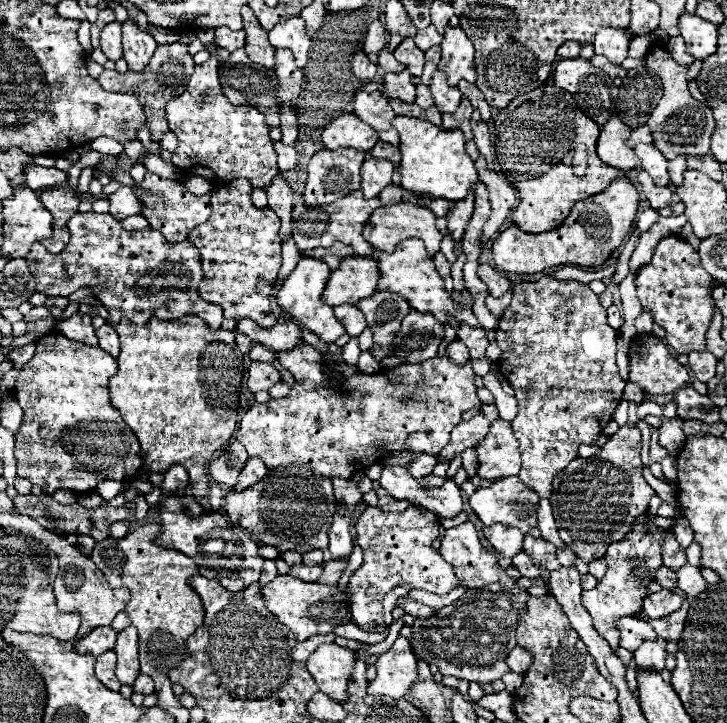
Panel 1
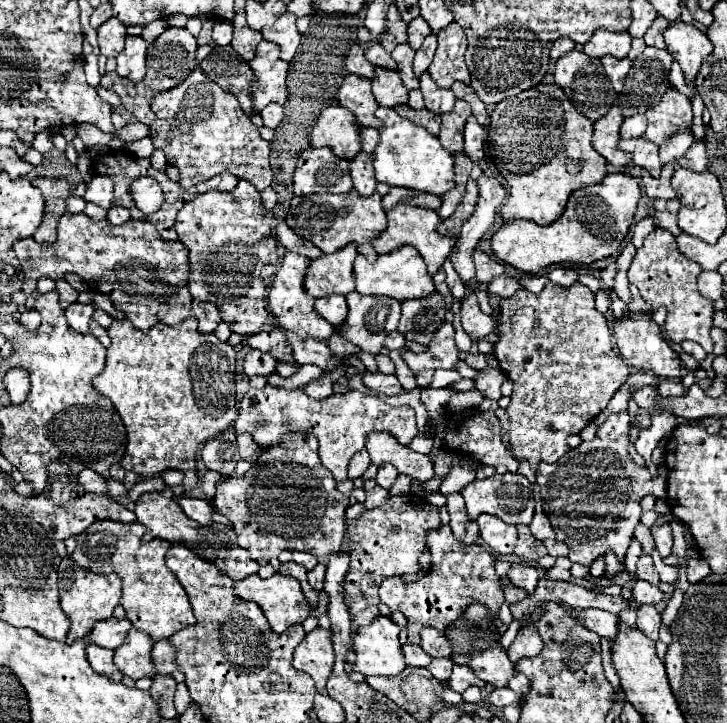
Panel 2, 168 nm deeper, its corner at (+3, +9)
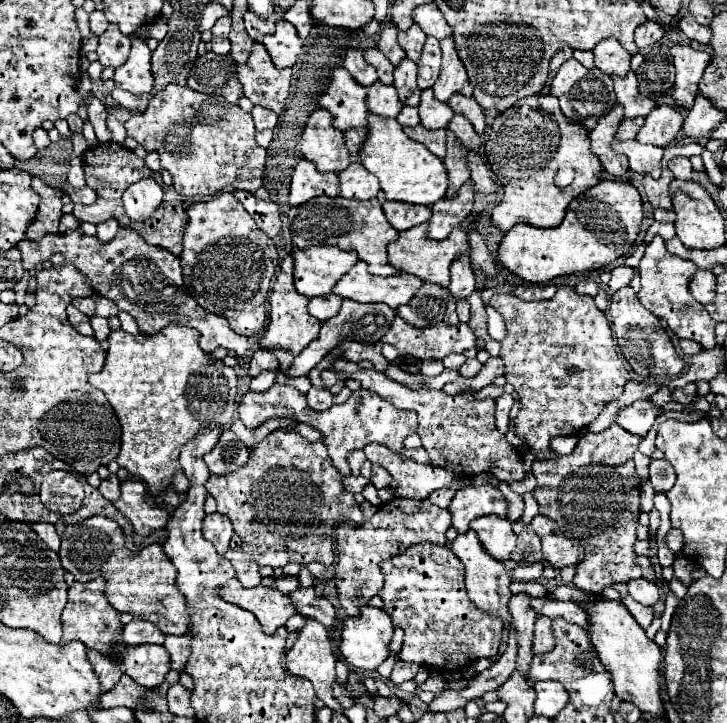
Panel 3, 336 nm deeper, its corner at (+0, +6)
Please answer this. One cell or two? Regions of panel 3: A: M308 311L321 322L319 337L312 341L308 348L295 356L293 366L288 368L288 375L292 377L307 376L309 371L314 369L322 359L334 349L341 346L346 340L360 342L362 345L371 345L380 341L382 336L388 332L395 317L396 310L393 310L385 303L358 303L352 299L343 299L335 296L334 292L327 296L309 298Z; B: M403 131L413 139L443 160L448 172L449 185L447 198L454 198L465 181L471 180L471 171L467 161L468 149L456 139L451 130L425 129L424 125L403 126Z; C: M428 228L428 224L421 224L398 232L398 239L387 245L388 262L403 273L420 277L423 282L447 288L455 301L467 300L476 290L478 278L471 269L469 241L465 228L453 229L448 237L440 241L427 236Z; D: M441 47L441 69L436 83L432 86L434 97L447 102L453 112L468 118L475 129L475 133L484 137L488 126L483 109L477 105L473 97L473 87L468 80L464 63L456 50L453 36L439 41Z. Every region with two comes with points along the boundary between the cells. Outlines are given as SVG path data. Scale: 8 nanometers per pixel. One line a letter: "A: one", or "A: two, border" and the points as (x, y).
A: two, border (343, 299), (339, 310), (333, 316), (321, 322)
B: two, border (446, 130), (446, 151), (443, 159)
C: two, border (467, 253), (464, 251), (451, 261), (448, 268), (450, 280), (447, 287)
D: two, border (472, 96), (454, 92), (448, 101)

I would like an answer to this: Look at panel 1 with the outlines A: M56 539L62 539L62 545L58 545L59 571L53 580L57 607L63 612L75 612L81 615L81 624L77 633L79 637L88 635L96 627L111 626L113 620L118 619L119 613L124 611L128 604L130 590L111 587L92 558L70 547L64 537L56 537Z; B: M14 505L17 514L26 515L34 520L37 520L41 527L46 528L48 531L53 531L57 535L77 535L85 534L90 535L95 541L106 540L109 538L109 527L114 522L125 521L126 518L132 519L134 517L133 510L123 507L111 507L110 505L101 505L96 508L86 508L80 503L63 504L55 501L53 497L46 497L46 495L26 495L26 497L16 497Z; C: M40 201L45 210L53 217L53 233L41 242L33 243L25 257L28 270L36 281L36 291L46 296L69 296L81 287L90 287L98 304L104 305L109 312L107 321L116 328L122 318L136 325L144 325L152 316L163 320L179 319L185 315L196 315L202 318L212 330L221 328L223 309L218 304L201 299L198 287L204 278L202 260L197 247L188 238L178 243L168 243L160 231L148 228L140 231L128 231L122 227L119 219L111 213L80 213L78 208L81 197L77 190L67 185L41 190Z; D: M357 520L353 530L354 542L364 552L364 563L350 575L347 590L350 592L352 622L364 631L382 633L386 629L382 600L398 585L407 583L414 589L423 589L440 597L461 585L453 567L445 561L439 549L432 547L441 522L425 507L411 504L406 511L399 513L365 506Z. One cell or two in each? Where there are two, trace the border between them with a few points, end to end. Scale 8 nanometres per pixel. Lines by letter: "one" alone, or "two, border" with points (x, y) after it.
A: one
B: one
C: two, border (78, 212), (67, 222), (69, 239), (61, 251), (53, 253), (47, 250), (41, 242)
D: one

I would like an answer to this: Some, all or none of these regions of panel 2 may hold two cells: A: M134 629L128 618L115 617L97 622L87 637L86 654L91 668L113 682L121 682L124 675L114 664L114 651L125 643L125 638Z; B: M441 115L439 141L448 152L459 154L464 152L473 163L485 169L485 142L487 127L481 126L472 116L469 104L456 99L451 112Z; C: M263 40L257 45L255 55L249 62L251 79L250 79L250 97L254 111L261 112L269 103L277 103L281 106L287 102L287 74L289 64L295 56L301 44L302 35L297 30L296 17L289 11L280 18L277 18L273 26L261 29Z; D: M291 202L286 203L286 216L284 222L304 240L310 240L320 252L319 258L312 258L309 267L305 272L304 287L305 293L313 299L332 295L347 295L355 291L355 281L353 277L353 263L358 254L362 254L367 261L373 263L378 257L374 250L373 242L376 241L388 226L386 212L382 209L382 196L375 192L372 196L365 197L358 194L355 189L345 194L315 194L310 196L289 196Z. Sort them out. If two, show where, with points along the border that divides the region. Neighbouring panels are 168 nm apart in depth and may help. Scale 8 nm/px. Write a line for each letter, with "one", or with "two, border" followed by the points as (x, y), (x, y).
A: two, border (87, 642), (96, 643), (114, 650)
B: two, border (471, 116), (466, 120), (462, 131), (464, 151)
C: two, border (263, 39), (271, 41), (277, 47), (278, 56), (287, 63)
D: two, border (322, 253), (331, 253), (351, 241), (356, 244), (358, 253)

